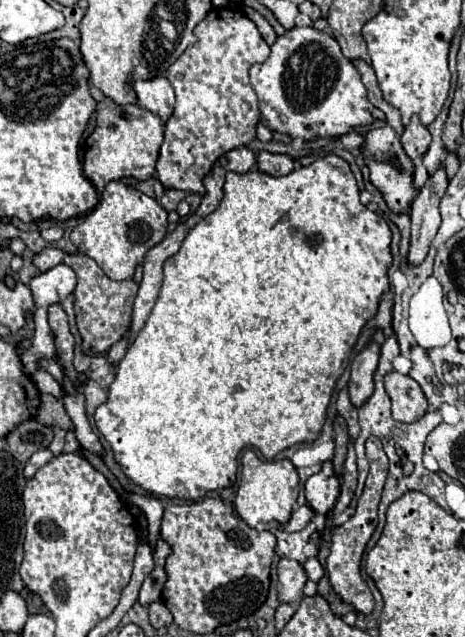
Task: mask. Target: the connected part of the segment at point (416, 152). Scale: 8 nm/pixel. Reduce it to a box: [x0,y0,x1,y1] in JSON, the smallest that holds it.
[402,117,432,159]

